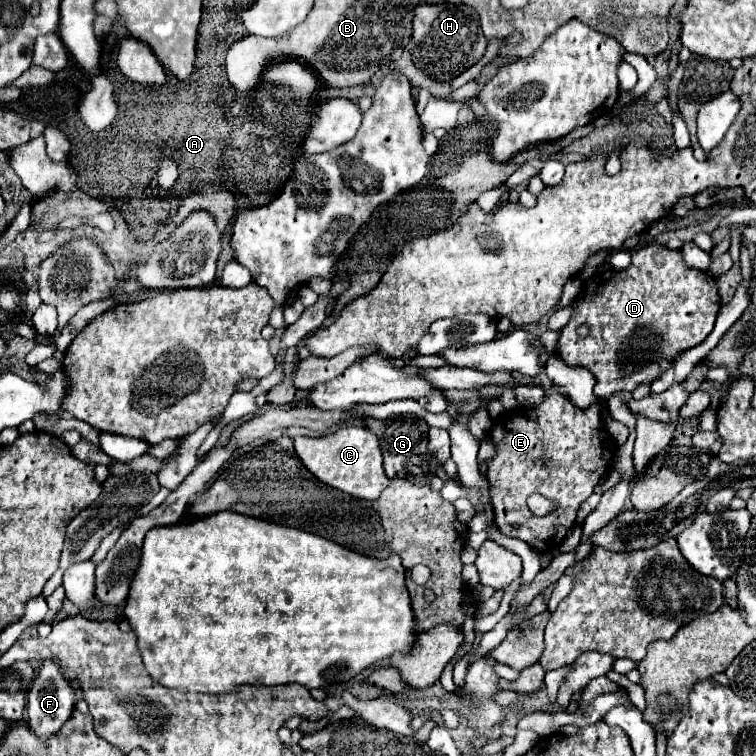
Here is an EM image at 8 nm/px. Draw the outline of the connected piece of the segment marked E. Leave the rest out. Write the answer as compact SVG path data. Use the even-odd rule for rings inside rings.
M554 386L546 388L546 396L540 404L530 408L518 408L518 412L508 414L508 420L496 424L492 428L492 444L496 446L496 456L486 460L486 478L490 486L490 502L494 508L494 518L506 536L520 538L526 544L530 544L536 552L554 552L566 538L568 530L574 526L576 512L580 504L594 494L594 488L602 482L602 478L608 474L606 466L606 448L610 448L610 462L614 458L616 446L608 436L608 430L602 420L602 404L604 400L598 400L590 404L588 408L578 408L568 396L560 394ZM530 494L544 494L548 500L556 502L556 510L546 516L534 516L530 508L526 506L526 498Z

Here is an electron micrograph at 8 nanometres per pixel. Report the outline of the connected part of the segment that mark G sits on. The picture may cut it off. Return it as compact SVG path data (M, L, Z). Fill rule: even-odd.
M406 414L402 416L390 416L384 420L376 420L376 418L364 418L364 424L378 436L380 440L380 448L382 448L382 456L384 456L384 470L388 478L406 478L414 484L428 484L430 478L436 474L436 462L434 458L426 456L426 442L428 442L428 430L430 426L426 424L426 420L414 416L414 414Z

